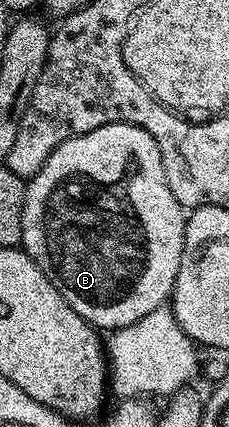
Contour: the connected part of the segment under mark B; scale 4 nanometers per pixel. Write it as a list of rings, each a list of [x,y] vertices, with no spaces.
[[[111,123],[105,127],[94,129],[85,135],[74,135],[71,139],[58,145],[54,153],[42,165],[37,175],[27,180],[24,193],[24,212],[22,213],[22,237],[20,242],[23,250],[46,273],[46,277],[62,293],[66,305],[78,313],[86,322],[97,329],[119,329],[126,325],[134,325],[146,313],[165,306],[169,302],[172,286],[176,283],[178,269],[182,261],[182,249],[184,248],[184,224],[186,222],[185,208],[170,193],[170,185],[166,181],[166,173],[162,169],[162,153],[158,153],[158,145],[154,145],[154,137],[146,133],[146,129],[126,125],[125,123]]]

